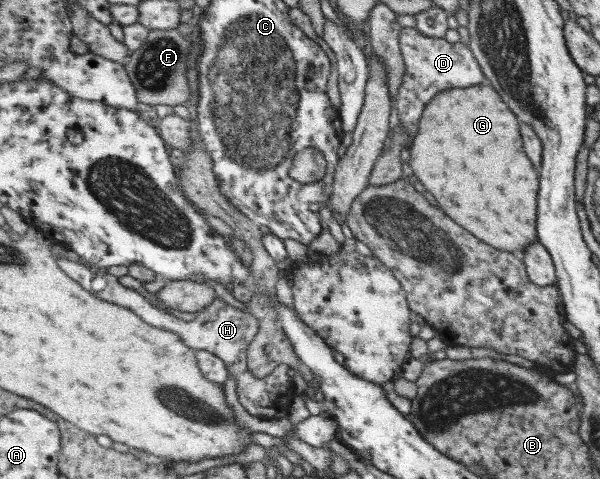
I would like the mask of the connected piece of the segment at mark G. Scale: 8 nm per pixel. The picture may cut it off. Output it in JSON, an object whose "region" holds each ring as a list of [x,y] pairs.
{"region":[[[456,88],[438,94],[428,104],[426,116],[420,122],[420,134],[414,140],[412,162],[408,162],[407,168],[410,166],[414,168],[420,182],[426,184],[426,188],[436,196],[444,212],[452,220],[460,222],[460,226],[464,226],[466,230],[472,230],[472,234],[476,234],[478,238],[484,238],[484,242],[490,246],[521,256],[528,246],[539,240],[536,210],[540,174],[524,152],[520,122],[516,114],[508,108],[496,88]]]}

